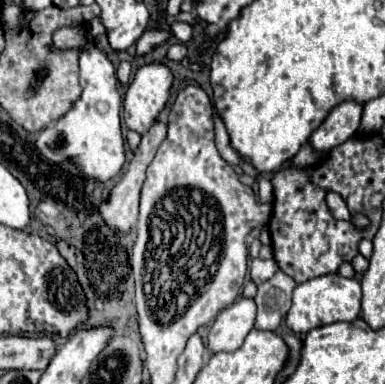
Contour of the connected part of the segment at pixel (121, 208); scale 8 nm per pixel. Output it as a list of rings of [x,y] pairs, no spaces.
[[[156,123],[150,127],[148,133],[142,135],[142,141],[138,145],[138,149],[134,151],[134,157],[128,165],[128,171],[124,173],[124,177],[112,187],[108,199],[104,203],[100,203],[100,215],[104,219],[104,225],[114,233],[114,235],[128,235],[136,221],[138,221],[138,201],[140,201],[140,189],[142,189],[142,183],[144,183],[144,177],[146,177],[146,167],[148,163],[154,159],[156,155],[156,149],[158,145],[166,139],[166,125],[162,123]]]

